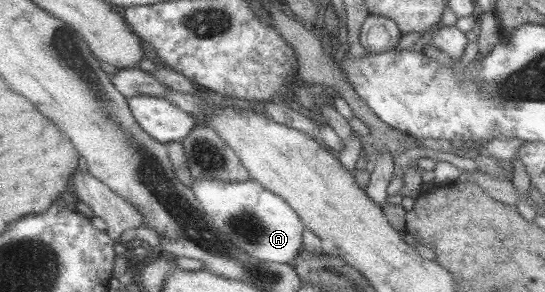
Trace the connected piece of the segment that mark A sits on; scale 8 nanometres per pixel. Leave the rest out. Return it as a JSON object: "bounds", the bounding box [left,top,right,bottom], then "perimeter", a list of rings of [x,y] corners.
{"bounds":[191,178,307,264],"perimeter":[[[195,178],[191,188],[220,231],[250,255],[262,261],[287,264],[300,253],[307,226],[300,214],[278,193],[252,179],[229,182]]]}

